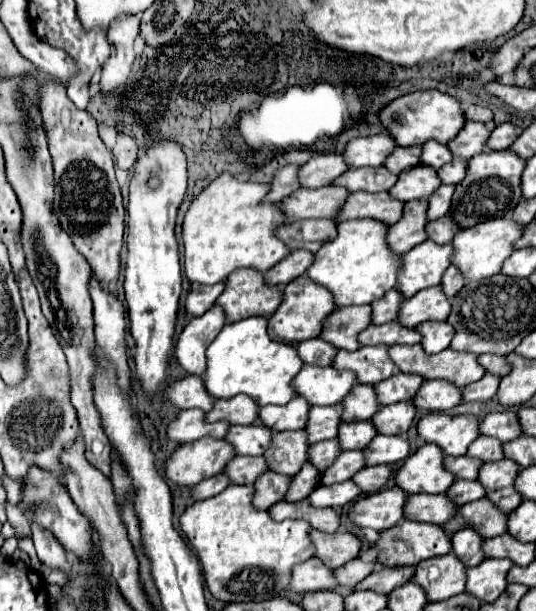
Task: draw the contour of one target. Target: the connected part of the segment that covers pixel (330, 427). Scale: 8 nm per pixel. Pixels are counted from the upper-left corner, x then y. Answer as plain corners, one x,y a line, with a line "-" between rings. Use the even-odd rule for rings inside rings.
329,405
329,407
311,407
309,411
309,423
305,431
309,433
309,443
335,439
339,425
341,425
343,405

